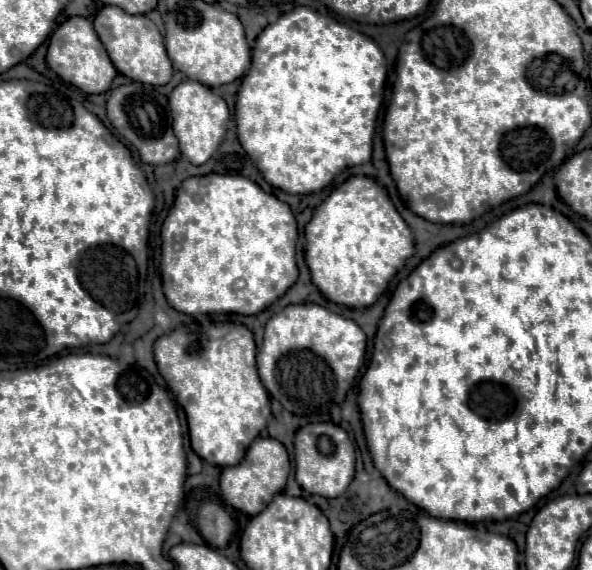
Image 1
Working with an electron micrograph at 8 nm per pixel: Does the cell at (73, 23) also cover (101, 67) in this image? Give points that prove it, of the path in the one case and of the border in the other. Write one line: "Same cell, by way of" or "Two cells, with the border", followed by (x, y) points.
Same cell, by way of (102, 53)

